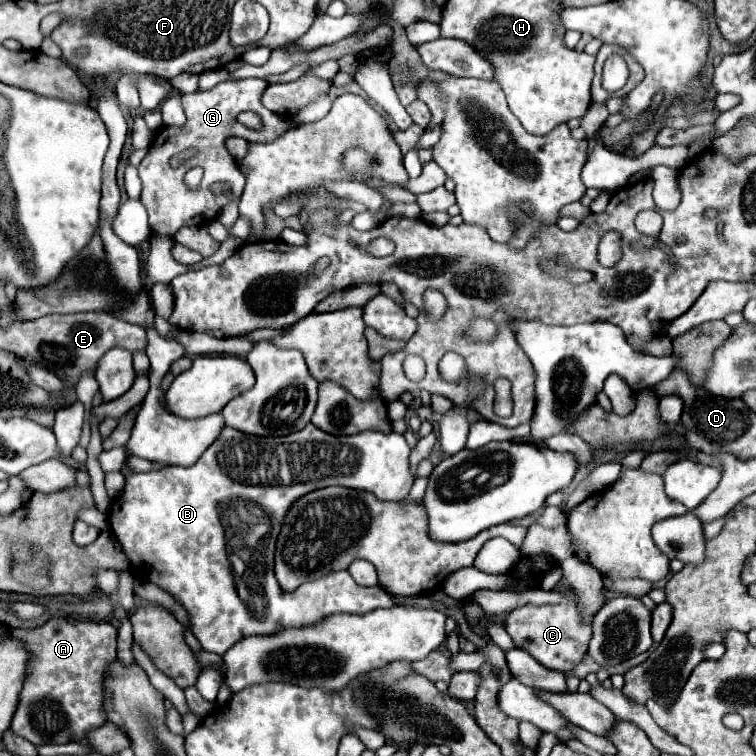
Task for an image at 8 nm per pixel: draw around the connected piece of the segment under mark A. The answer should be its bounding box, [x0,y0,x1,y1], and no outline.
[9,618,117,744]

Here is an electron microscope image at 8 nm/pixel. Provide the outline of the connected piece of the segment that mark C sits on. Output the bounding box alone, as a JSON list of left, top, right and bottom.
[505,600,591,672]

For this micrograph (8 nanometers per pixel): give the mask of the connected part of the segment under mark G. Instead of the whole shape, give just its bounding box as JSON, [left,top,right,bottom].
[139,78,293,238]

